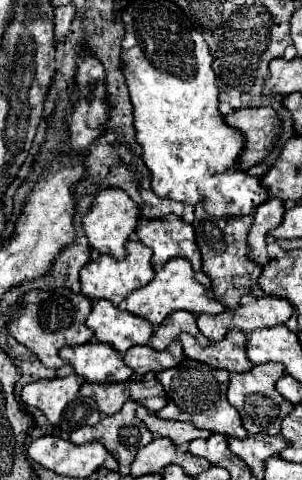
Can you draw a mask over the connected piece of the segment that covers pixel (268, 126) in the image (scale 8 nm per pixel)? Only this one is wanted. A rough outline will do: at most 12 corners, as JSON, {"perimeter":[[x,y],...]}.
{"perimeter":[[270,106],[240,108],[224,120],[246,146],[242,170],[260,164],[282,134]]}

